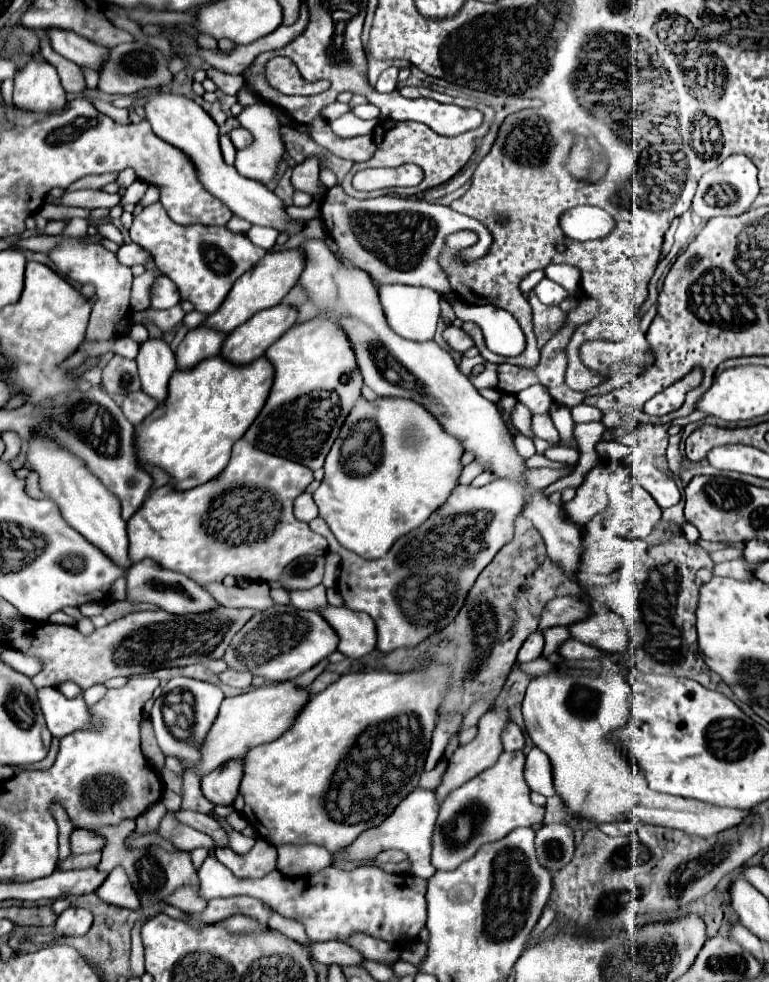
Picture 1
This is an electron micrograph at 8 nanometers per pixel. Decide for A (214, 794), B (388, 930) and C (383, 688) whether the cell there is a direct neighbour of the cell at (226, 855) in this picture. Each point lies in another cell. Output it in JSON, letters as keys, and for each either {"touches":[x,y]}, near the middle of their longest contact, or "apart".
{"A":"apart","B":{"touches":[235,875]},"C":{"touches":[267,841]}}

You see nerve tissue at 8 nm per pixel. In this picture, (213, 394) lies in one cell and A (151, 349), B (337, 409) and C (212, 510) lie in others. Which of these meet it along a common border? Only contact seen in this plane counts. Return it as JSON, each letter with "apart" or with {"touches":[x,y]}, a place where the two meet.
{"A":{"touches":[167,387]},"B":{"touches":[268,394]},"C":{"touches":[213,477]}}

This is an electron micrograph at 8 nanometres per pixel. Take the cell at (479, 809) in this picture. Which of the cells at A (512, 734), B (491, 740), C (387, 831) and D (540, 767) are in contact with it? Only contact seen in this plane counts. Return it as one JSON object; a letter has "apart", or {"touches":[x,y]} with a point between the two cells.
{"A":{"touches":[513,751]},"B":{"touches":[473,777]},"C":{"touches":[431,837]},"D":{"touches":[524,776]}}

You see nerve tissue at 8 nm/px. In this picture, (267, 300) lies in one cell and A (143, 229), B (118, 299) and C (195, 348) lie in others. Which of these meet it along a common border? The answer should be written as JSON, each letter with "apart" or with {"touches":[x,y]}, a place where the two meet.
{"A":{"touches":[235,281]},"B":"apart","C":{"touches":[215,328]}}

